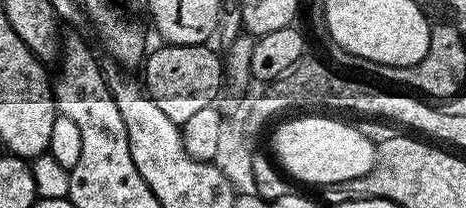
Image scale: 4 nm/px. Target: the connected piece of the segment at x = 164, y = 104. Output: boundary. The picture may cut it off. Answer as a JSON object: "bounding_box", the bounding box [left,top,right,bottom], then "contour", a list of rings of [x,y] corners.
{"bounding_box":[144,44,224,126],"contour":[[[166,44],[149,53],[144,61],[144,87],[156,106],[180,126],[199,110],[215,103],[218,91],[224,88],[224,60],[206,44]]]}

